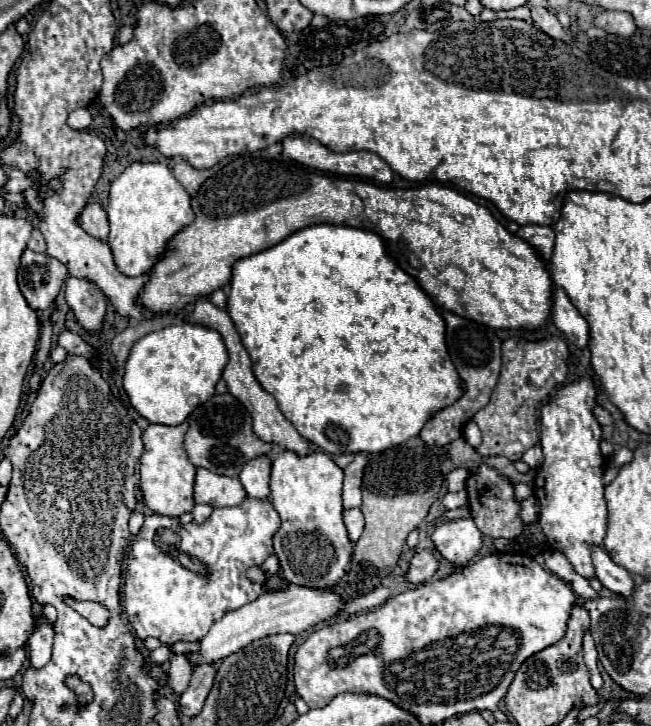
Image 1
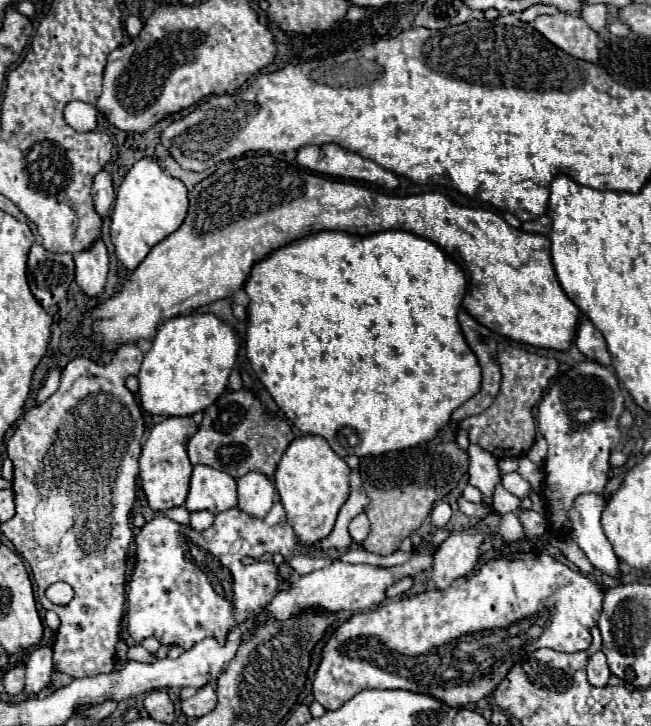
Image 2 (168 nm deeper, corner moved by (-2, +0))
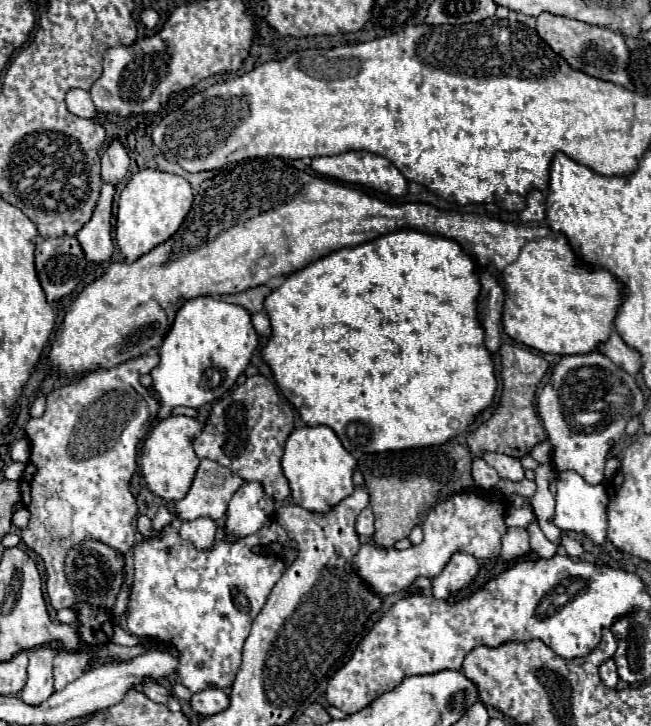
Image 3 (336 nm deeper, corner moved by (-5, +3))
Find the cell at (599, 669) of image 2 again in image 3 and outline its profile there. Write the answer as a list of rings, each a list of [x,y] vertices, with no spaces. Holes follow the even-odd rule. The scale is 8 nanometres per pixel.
[[[607,659],[607,661],[599,667],[599,675],[601,675],[601,681],[603,681],[607,687],[615,687],[615,685],[617,685],[619,675],[617,675],[617,667],[615,667],[613,659]]]

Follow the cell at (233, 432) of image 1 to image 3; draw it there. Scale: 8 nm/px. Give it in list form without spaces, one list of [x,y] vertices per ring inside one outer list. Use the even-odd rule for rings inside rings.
[[[253,375],[237,387],[233,395],[217,401],[193,447],[199,459],[211,459],[223,467],[229,467],[245,481],[259,481],[275,501],[285,501],[291,489],[281,471],[281,457],[285,441],[293,429],[293,407],[279,397],[275,385],[267,377]]]

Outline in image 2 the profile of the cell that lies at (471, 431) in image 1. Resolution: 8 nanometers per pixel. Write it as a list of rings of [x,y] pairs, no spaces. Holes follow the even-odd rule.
[[[470,444],[468,454],[470,454],[470,470],[468,470],[470,484],[484,494],[484,502],[490,502],[494,486],[500,480],[496,458],[476,444]]]

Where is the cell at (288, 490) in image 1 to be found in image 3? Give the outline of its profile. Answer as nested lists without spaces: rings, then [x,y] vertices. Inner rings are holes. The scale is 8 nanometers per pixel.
[[[325,425],[295,429],[287,439],[281,465],[283,465],[283,473],[289,481],[289,487],[291,487],[293,503],[311,513],[331,511],[331,507],[339,505],[355,489],[351,475],[353,475],[357,461],[341,445],[337,435]]]

